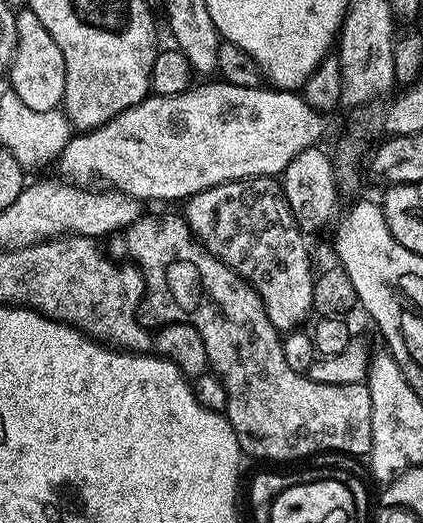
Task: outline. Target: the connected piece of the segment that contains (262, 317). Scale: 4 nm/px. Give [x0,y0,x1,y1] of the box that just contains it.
[122,213,373,461]

